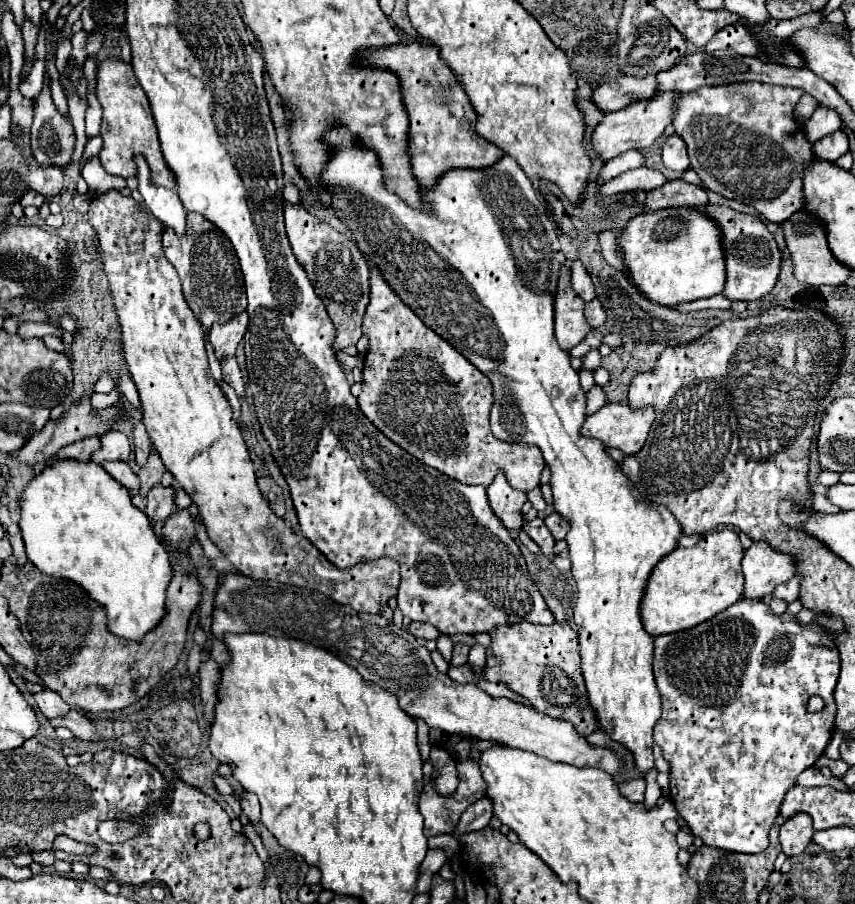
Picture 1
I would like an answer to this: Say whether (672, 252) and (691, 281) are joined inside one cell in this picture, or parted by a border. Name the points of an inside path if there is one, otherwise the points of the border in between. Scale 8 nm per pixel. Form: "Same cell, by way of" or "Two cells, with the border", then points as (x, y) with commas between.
Same cell, by way of (683, 266)

